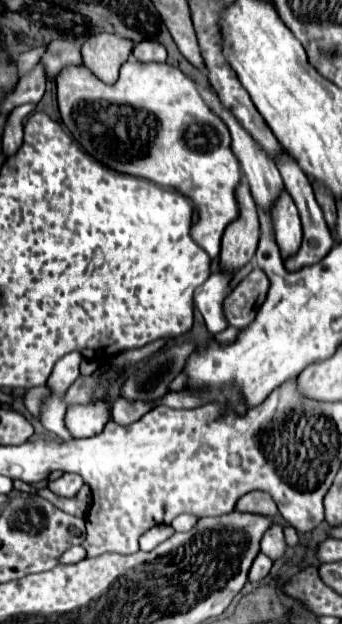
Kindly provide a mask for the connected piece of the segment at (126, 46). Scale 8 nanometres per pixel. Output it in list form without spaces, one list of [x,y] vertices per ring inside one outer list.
[[[93,34],[83,44],[83,64],[103,82],[111,84],[119,76],[119,68],[127,62],[133,50],[133,42],[119,38],[117,34]]]

